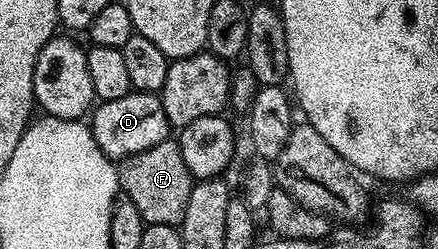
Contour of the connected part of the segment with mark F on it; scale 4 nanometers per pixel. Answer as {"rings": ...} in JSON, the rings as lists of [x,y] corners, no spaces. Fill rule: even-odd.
{"rings":[[[176,140],[154,144],[154,148],[146,148],[146,152],[131,154],[118,166],[118,186],[123,197],[134,200],[134,208],[138,208],[142,220],[150,226],[179,227],[186,216],[193,185],[193,176],[186,168],[186,160],[182,160]]]}

